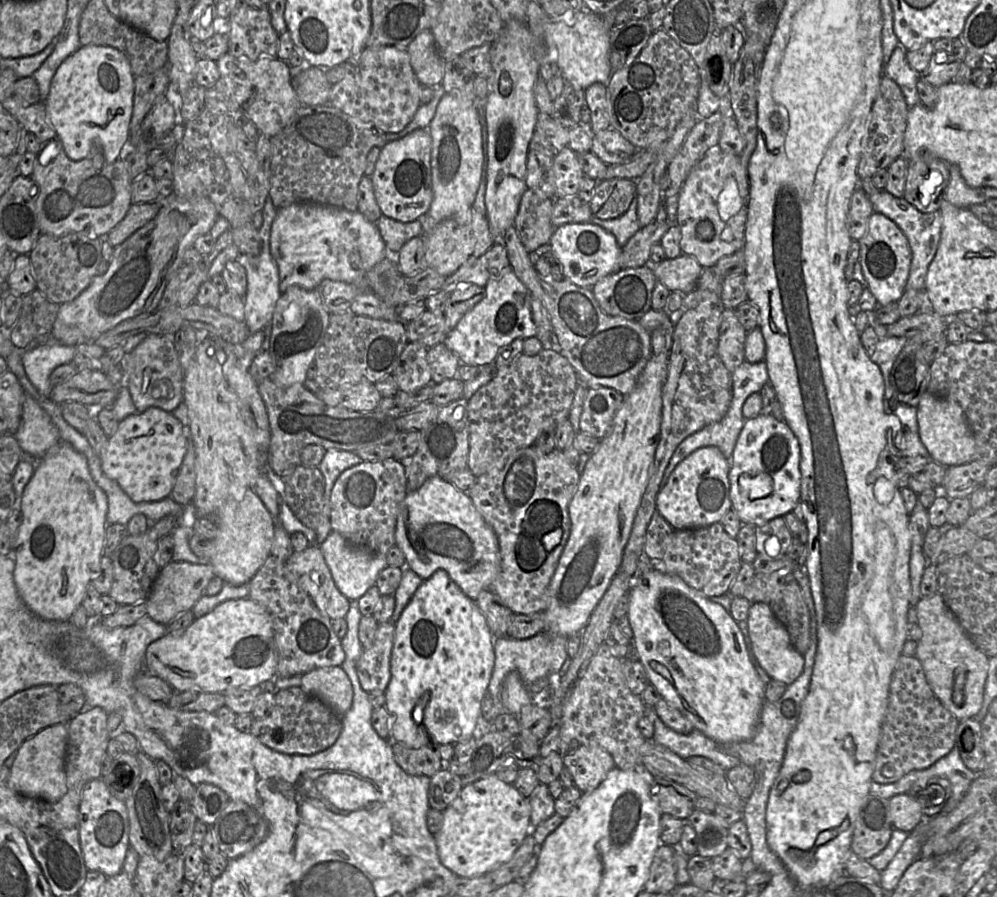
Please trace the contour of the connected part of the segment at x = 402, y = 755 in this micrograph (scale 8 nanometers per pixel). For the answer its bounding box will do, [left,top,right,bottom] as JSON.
[391,742,443,777]

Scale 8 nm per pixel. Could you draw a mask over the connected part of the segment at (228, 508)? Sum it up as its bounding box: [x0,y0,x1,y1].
[209,488,276,585]

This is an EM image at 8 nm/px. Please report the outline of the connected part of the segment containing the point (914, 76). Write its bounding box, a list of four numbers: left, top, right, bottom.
[884,46,921,107]

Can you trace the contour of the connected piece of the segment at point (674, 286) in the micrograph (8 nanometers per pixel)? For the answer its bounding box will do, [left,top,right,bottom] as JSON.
[644,253,703,294]

